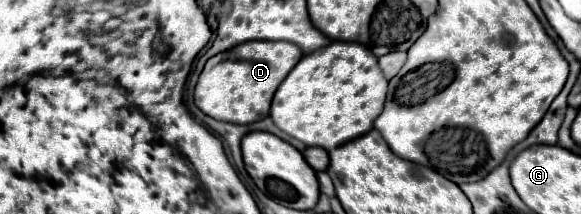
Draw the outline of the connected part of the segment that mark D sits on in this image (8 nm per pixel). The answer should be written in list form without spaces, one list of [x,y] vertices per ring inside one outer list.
[[[250,41],[210,57],[200,73],[194,103],[216,121],[254,123],[268,117],[272,97],[284,77],[302,59],[302,51],[288,41]]]

